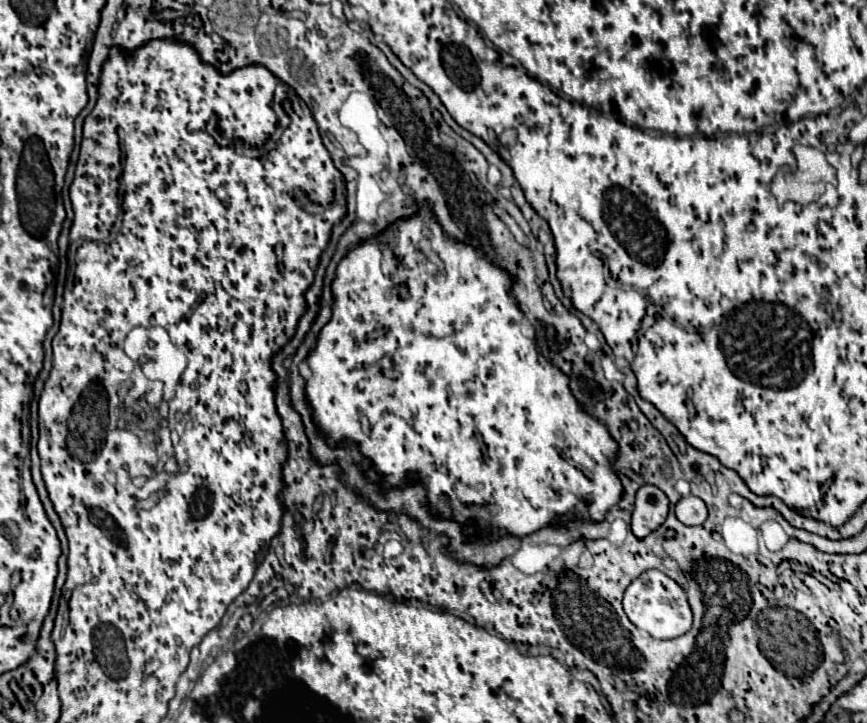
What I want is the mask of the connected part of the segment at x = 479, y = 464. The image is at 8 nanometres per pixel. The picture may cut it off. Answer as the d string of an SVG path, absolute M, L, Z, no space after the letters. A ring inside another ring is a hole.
M429 205L419 209L417 217L399 221L385 235L373 241L365 241L363 245L351 249L337 267L333 293L335 293L333 319L321 329L317 347L307 357L313 375L307 379L305 391L315 411L315 423L327 433L329 443L335 445L335 441L339 439L353 441L373 461L373 467L367 473L373 481L383 477L387 487L395 487L407 483L409 473L415 473L427 485L427 495L433 505L433 511L441 511L441 515L451 517L455 521L477 519L479 529L483 531L503 531L519 537L529 535L545 525L555 525L553 523L555 515L573 513L575 503L579 505L577 509L579 517L591 517L595 521L601 521L607 509L611 509L621 499L621 481L617 481L617 475L613 473L613 469L609 469L609 457L613 457L613 449L617 449L617 445L613 445L613 439L609 437L609 433L605 433L605 425L597 425L593 417L585 417L585 413L577 409L577 401L573 401L573 395L569 393L569 381L565 381L565 377L561 377L561 373L557 373L557 369L553 369L553 365L549 365L549 361L545 361L545 357L537 353L533 341L529 341L521 333L519 321L523 319L523 313L517 309L517 305L513 305L513 297L509 297L509 277L505 277L505 273L501 273L501 269L493 267L489 261L485 261L477 249L461 245L457 241L455 243L447 241ZM423 239L429 239L429 247L423 245ZM391 241L393 253L397 255L397 271L383 273L381 255L383 249L389 249ZM489 503L499 505L499 515L495 513L481 515L483 505Z

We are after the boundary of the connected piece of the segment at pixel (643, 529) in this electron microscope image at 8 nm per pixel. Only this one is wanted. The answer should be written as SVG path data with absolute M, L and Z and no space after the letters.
M643 485L637 491L633 521L631 521L631 529L637 537L649 535L653 529L657 529L665 521L667 501L669 501L667 495L653 485Z

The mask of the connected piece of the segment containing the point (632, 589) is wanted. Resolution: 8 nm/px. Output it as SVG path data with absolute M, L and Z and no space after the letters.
M649 569L649 571L641 573L625 589L623 605L625 605L625 613L627 613L629 621L635 627L647 631L655 639L675 639L675 637L685 635L691 629L693 613L687 603L685 591L673 579L669 579L665 573L661 573L657 569Z

